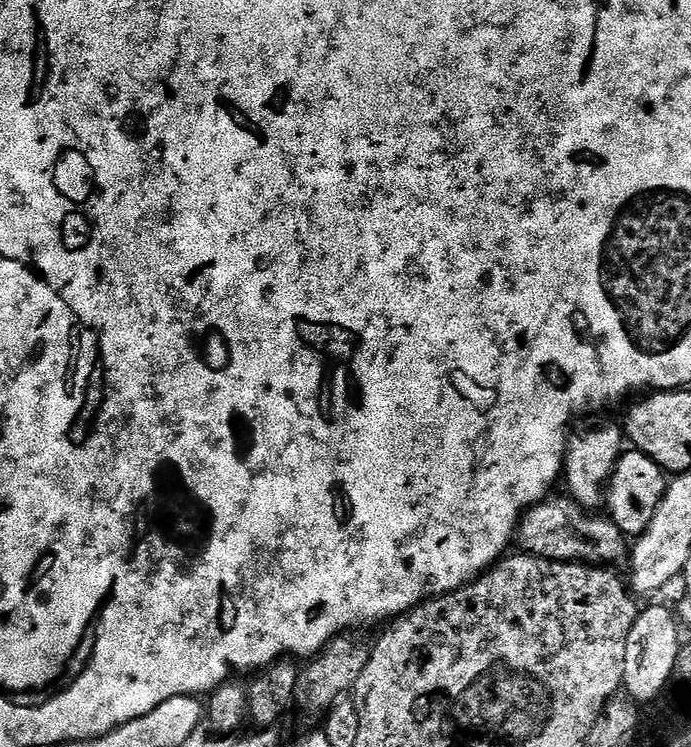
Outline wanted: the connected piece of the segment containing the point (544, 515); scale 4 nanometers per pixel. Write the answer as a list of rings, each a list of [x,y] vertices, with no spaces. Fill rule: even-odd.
[[[553,495],[551,498],[533,504],[523,516],[520,517],[518,529],[518,544],[529,556],[541,556],[544,560],[557,560],[563,564],[591,564],[593,566],[616,566],[620,559],[627,557],[630,552],[630,544],[624,532],[607,515],[589,514],[581,508],[575,500],[567,495]]]

